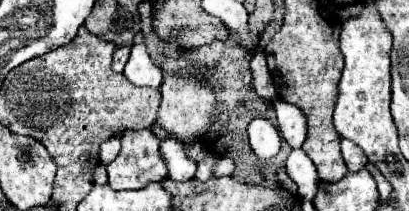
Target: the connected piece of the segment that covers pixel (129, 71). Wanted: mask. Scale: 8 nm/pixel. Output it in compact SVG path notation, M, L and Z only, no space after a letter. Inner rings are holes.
M134 45L132 55L124 67L126 79L136 87L160 87L162 71L148 55L146 45Z

